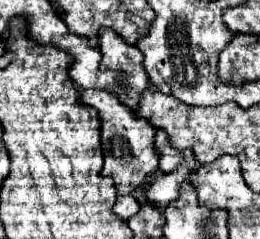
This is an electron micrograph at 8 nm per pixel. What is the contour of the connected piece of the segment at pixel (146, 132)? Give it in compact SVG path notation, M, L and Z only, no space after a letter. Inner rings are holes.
M82 91L82 101L94 109L98 109L102 119L102 151L104 151L104 169L106 177L112 177L116 191L120 195L130 195L134 189L146 185L148 175L158 171L158 151L154 147L156 129L142 117L134 117L134 113L122 105L114 95L106 91Z

